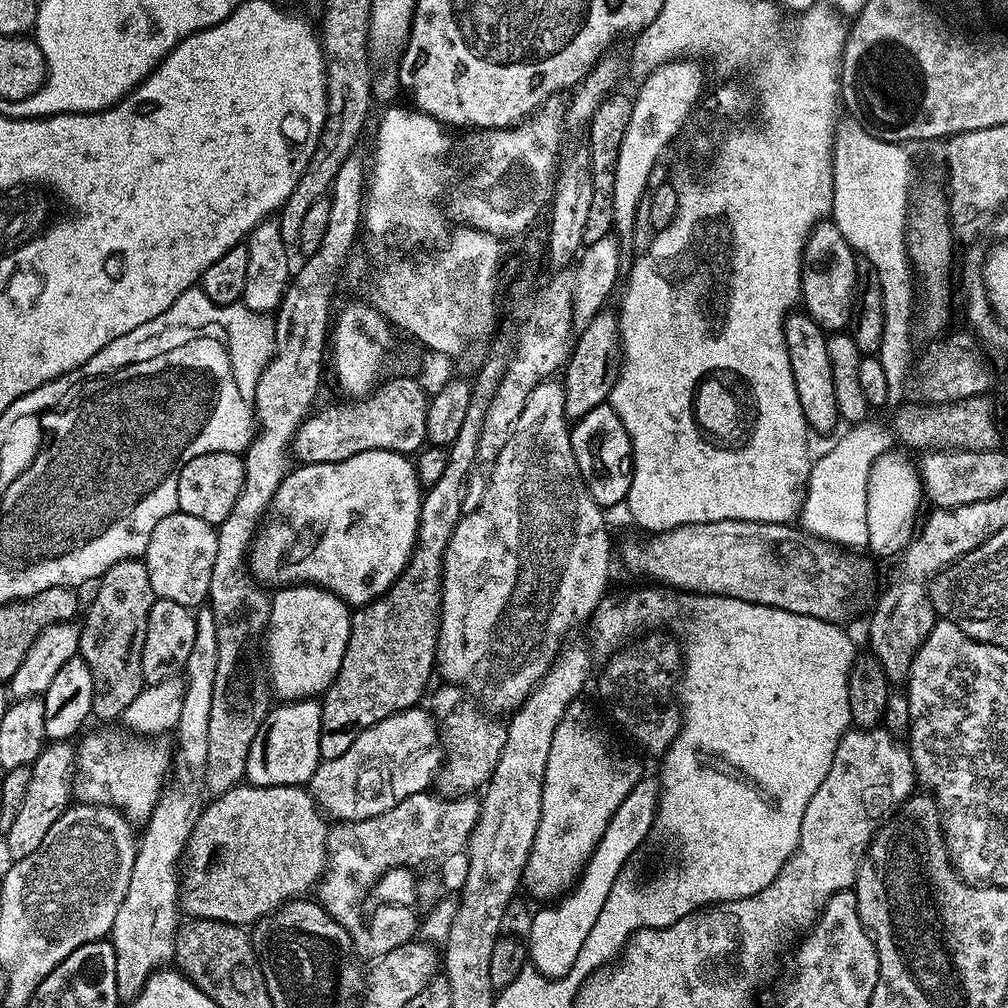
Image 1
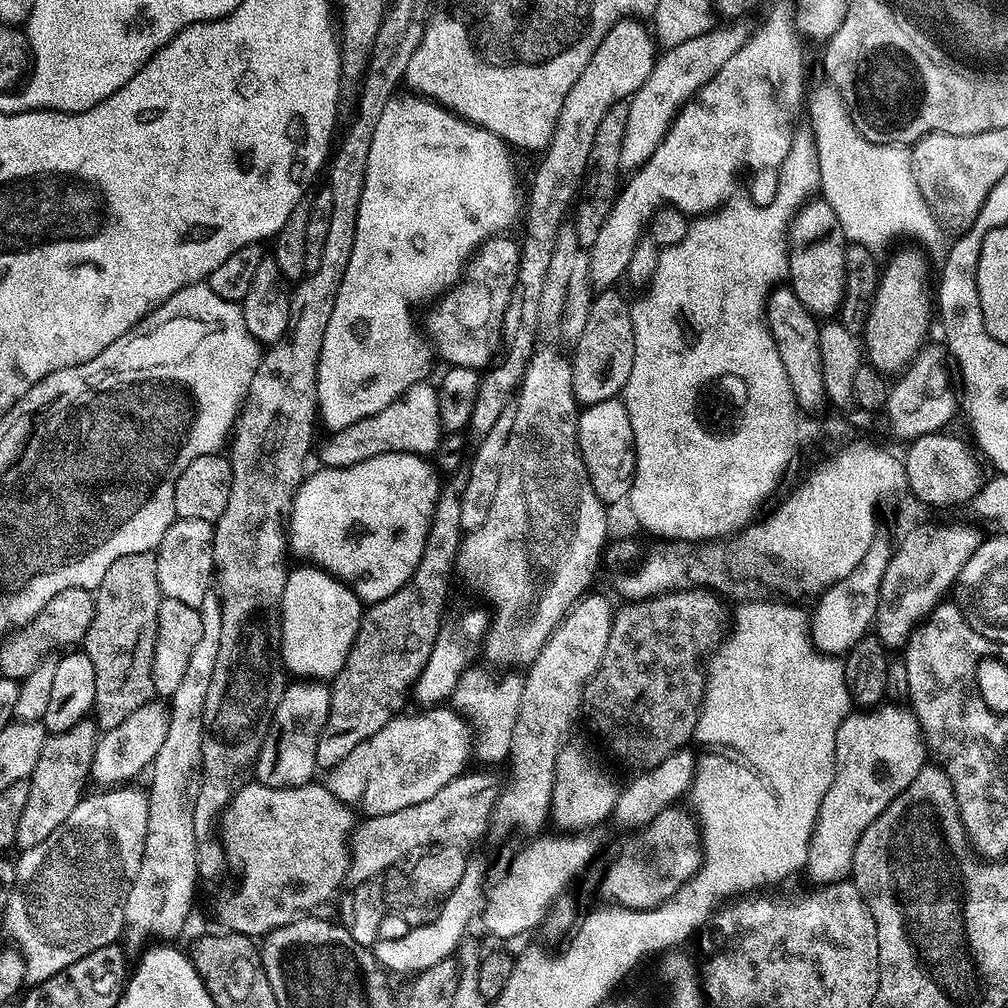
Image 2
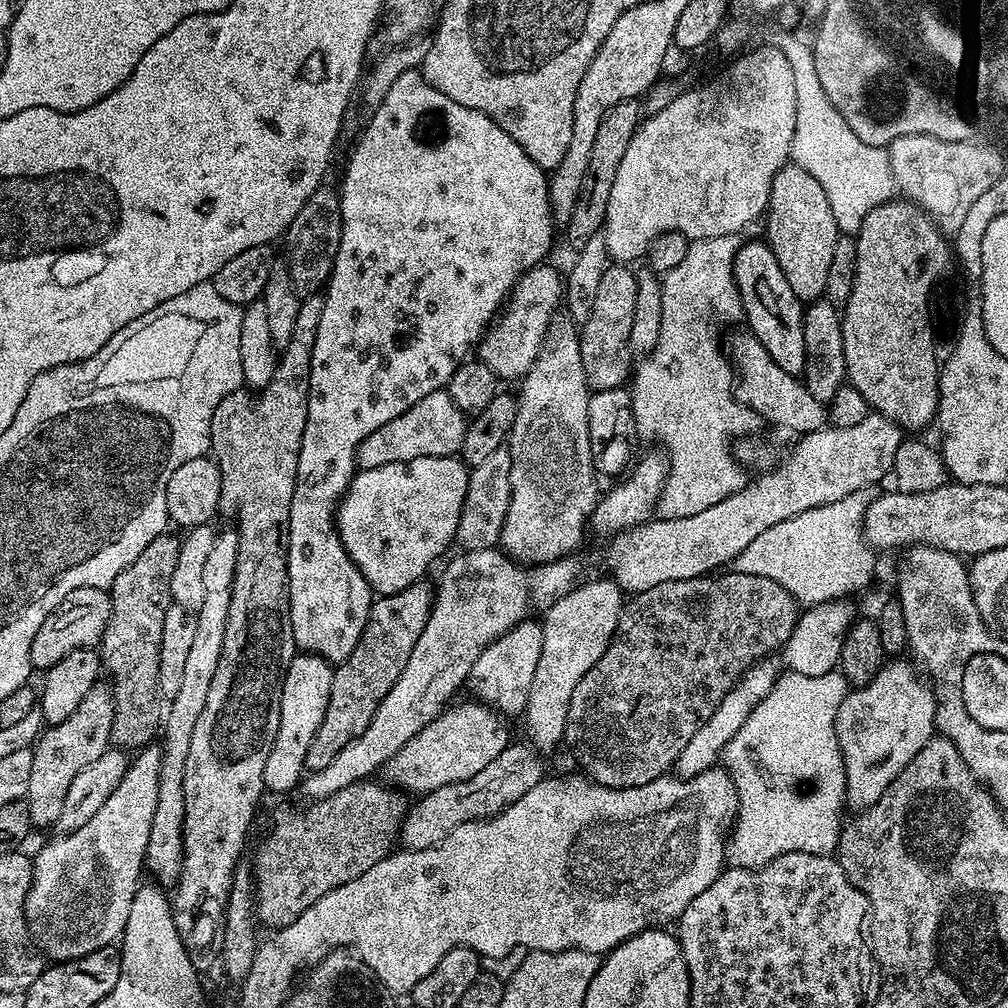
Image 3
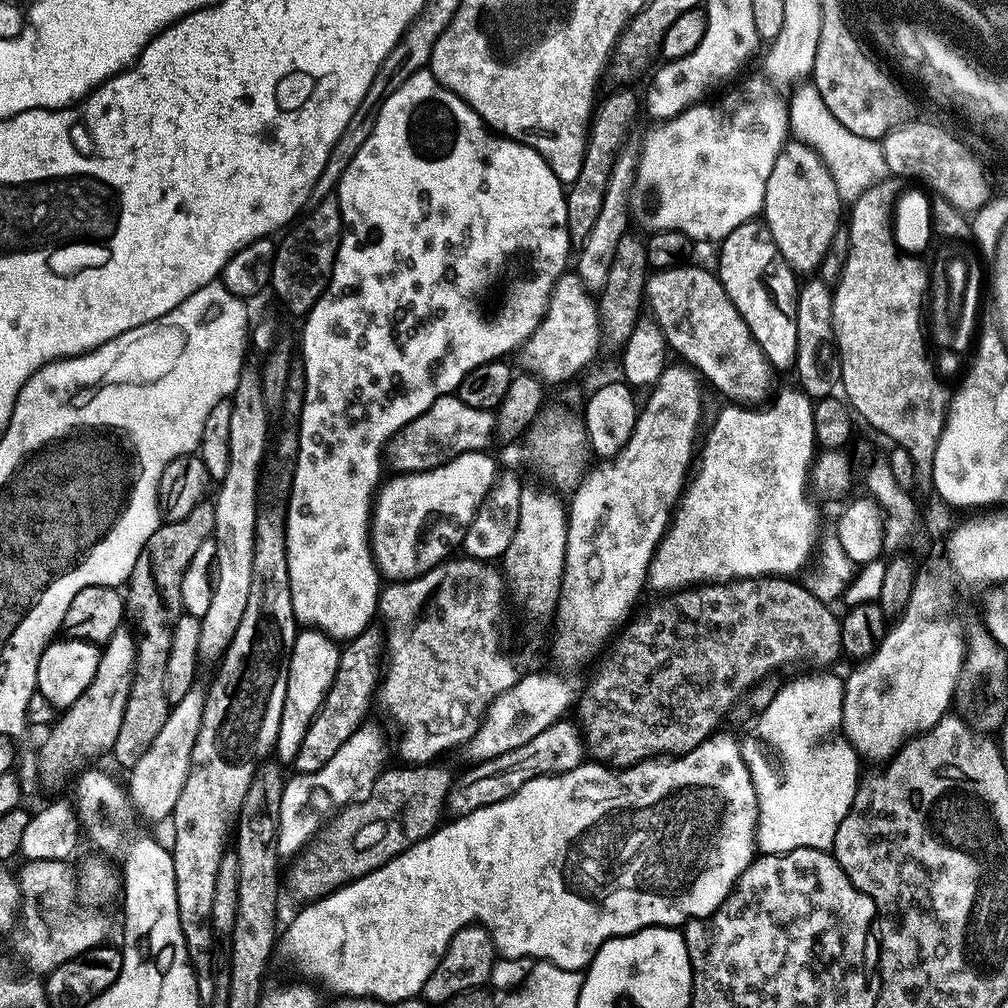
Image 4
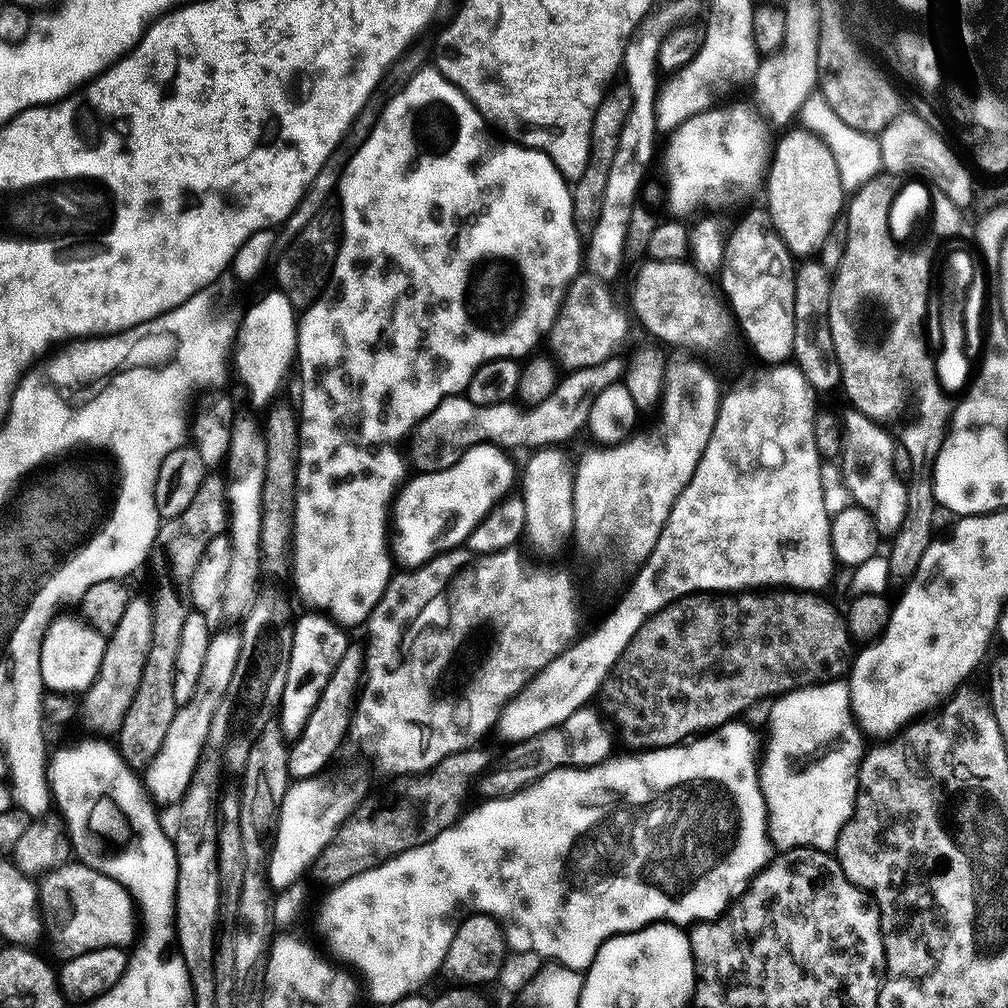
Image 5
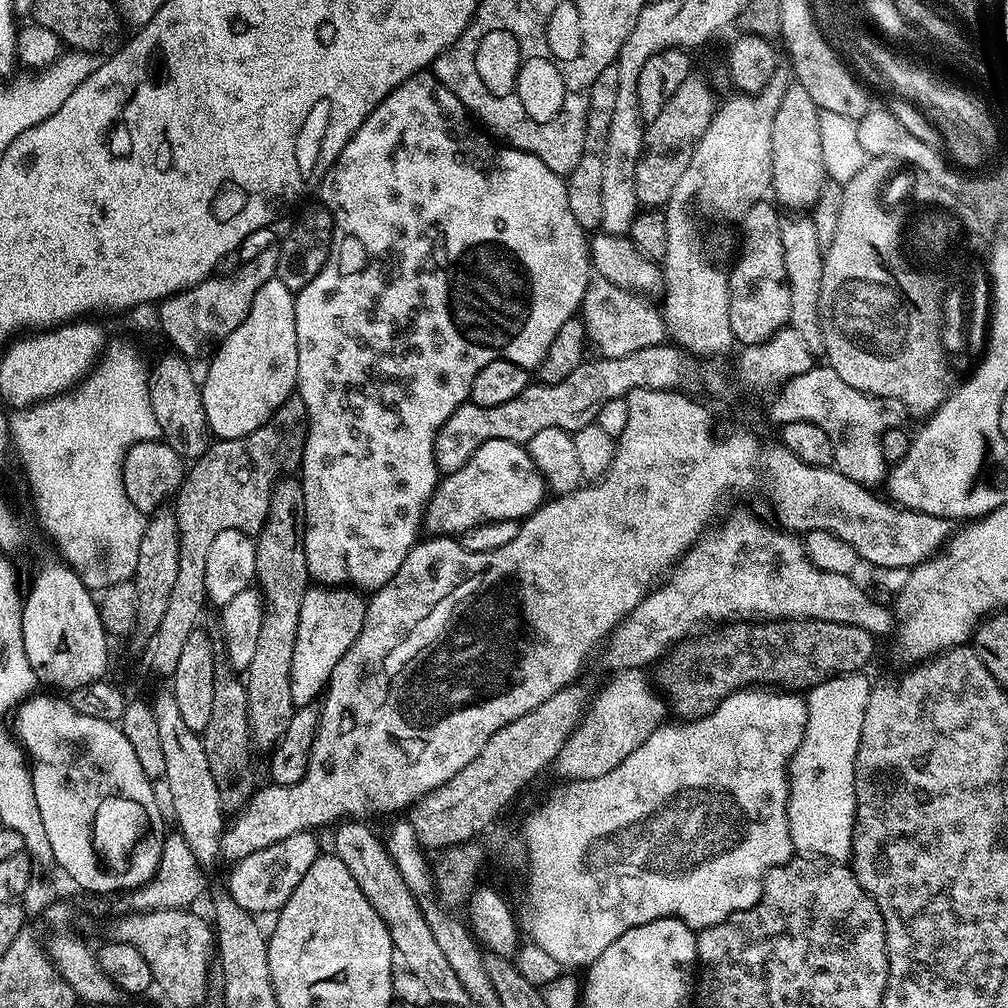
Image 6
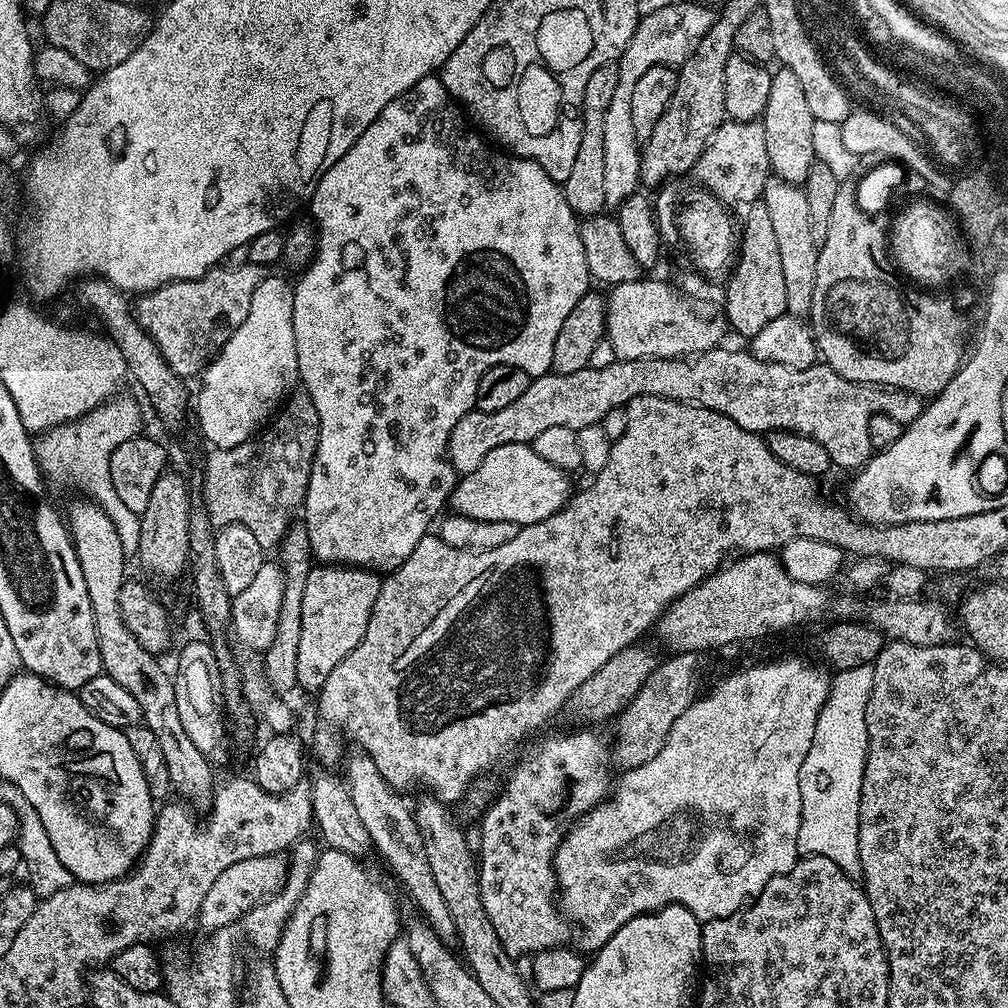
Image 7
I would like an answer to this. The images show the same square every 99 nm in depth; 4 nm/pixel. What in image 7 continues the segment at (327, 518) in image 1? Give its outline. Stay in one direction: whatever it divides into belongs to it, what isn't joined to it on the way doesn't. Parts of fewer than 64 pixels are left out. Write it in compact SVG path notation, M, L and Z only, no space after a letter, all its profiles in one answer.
M507 444L498 446L482 458L478 470L460 476L452 491L450 508L455 515L485 520L486 522L510 522L526 525L550 518L564 507L573 495L574 487L569 473L558 466L538 458L531 444Z

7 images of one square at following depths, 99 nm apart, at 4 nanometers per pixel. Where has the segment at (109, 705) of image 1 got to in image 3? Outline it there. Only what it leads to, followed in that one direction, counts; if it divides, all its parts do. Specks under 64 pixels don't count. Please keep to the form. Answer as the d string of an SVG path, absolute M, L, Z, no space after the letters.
M165 534L154 538L114 578L110 589L112 609L110 622L102 634L98 645L98 655L102 661L103 671L108 672L107 679L112 686L114 694L114 726L112 727L111 743L121 750L139 750L153 743L152 735L159 733L162 728L162 697L158 686L158 653L162 650L162 622L166 619L166 610L172 605L170 594L170 578L174 578L174 566L178 563L181 537Z

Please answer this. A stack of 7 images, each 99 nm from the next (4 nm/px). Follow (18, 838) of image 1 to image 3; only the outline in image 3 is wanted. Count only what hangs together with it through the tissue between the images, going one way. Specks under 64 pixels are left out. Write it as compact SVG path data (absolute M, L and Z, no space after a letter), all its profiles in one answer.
M98 682L78 702L74 714L62 722L45 727L37 739L33 752L33 766L27 802L30 806L30 818L37 829L59 825L62 818L62 806L66 806L66 794L78 770L98 762L102 754L108 751L114 726L114 694L111 683Z

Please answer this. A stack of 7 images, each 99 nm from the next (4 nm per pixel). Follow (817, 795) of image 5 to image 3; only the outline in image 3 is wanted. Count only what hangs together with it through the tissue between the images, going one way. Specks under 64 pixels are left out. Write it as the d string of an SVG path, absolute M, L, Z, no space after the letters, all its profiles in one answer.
M833 670L822 674L821 676L811 676L810 674L800 674L798 672L785 671L776 680L775 686L754 706L750 718L742 722L742 730L730 738L730 742L724 748L722 757L723 767L732 775L732 781L736 787L736 814L734 817L734 827L730 832L730 843L726 848L726 856L735 867L738 868L760 868L763 864L769 864L774 858L782 854L791 852L805 852L806 854L818 854L819 856L832 856L837 851L840 843L840 829L842 819L840 820L840 811L845 811L846 801L844 791L846 790L846 774L844 773L844 759L838 746L836 737L836 715L838 706L842 706L845 696L850 691L849 683L844 679L839 671Z

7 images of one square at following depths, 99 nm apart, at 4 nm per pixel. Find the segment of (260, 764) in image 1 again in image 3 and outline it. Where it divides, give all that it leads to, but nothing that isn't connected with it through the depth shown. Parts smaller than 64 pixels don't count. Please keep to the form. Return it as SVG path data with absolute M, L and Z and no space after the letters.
M300 652L290 662L286 678L282 682L282 698L278 714L278 734L274 734L274 746L270 746L270 758L266 758L264 786L269 793L288 792L299 785L306 775L306 753L322 718L326 718L326 706L330 702L330 686L334 668L327 660L312 652Z

